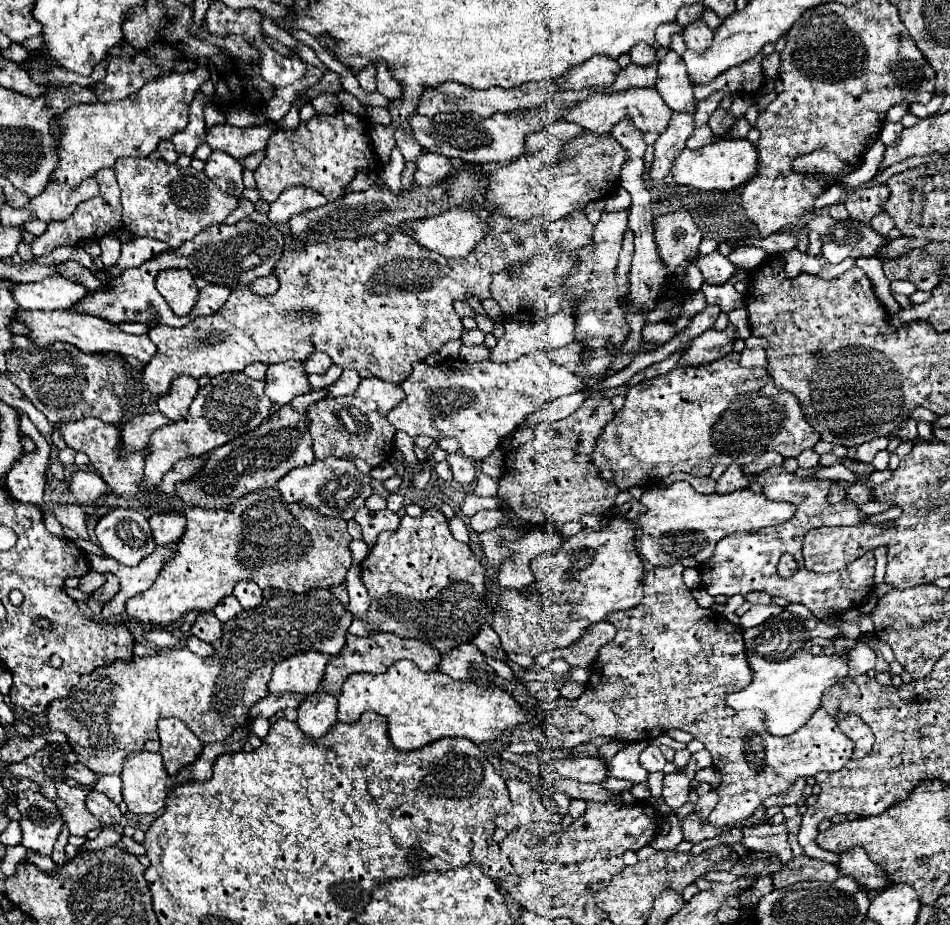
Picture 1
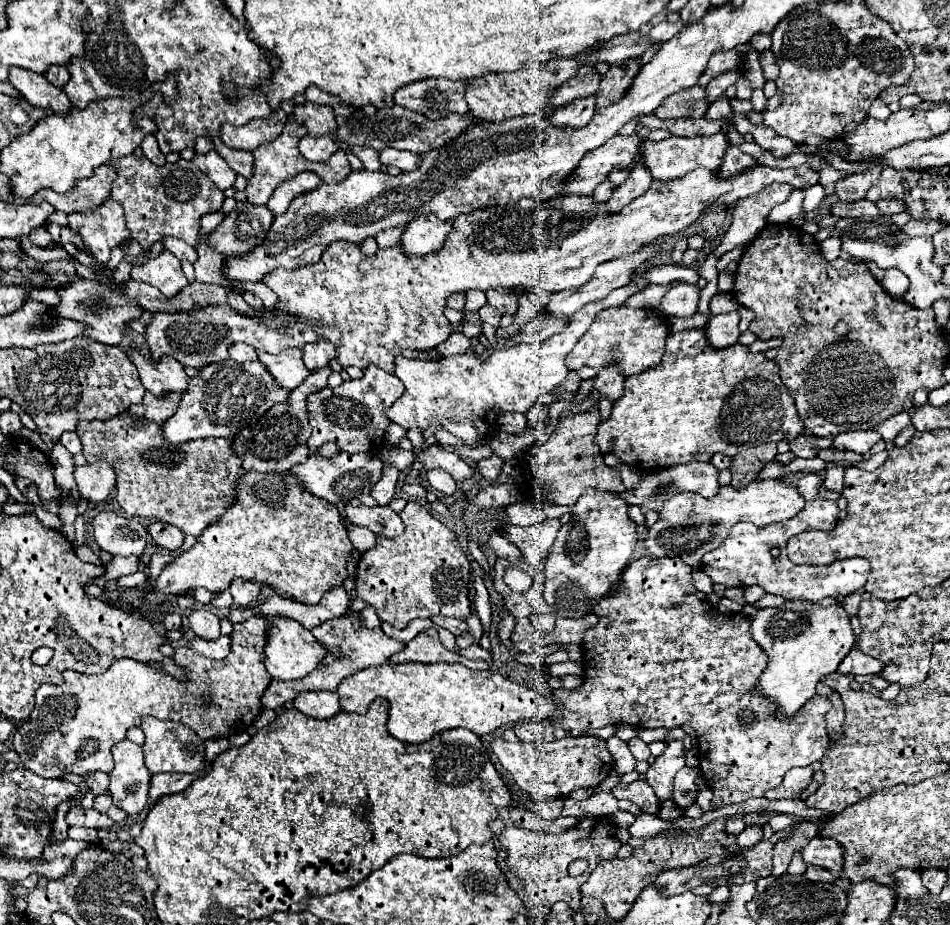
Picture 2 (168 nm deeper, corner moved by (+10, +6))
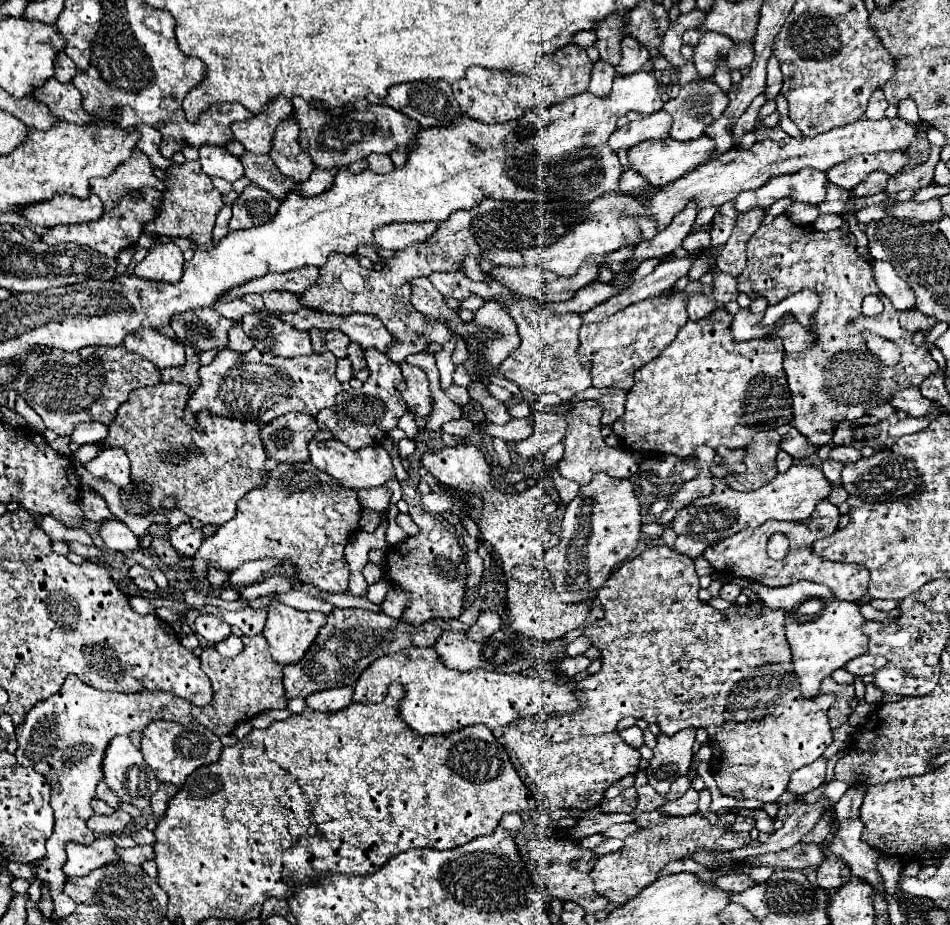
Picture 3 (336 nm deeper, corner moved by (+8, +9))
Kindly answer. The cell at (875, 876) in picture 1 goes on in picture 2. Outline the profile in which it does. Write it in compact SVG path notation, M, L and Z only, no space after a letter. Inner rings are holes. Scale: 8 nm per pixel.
M814 838L808 842L806 848L802 848L802 858L806 864L822 866L828 872L842 872L844 860L842 860L842 848L838 842L830 838Z

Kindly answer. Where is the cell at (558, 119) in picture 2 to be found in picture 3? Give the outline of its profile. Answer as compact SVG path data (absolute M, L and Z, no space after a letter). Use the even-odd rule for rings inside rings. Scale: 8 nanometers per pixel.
M602 59L596 61L594 63L594 69L592 69L592 79L590 79L588 93L594 93L598 97L604 97L612 89L614 77L616 77L616 69L612 65L608 65Z

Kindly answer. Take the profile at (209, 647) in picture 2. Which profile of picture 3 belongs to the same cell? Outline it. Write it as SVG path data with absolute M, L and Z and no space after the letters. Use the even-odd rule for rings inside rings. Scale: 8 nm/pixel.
M230 635L228 639L224 639L224 641L220 641L220 643L216 645L216 651L218 651L222 657L236 657L242 649L244 649L244 643L242 643L242 639L236 637L236 635Z

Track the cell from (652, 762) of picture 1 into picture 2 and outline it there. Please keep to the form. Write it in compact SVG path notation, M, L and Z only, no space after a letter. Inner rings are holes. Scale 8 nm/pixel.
M638 736L632 738L632 740L628 740L628 748L630 748L630 752L632 752L632 756L634 756L636 760L648 760L648 758L650 758L650 748L648 748L648 744L642 742Z

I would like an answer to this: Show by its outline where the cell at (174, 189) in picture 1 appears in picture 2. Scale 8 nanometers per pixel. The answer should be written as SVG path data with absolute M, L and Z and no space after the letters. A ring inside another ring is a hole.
M130 154L108 160L108 166L116 172L110 198L122 204L130 238L134 238L144 250L148 250L162 236L174 236L190 246L196 246L200 218L222 208L222 190L218 190L192 162L182 158L176 164L156 166L146 156L138 158Z

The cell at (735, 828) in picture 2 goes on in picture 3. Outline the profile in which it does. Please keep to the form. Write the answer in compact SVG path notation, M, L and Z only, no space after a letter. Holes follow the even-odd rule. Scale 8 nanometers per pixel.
M738 815L735 823L730 829L734 832L749 832L752 827L754 827L754 817L744 817L744 815Z

